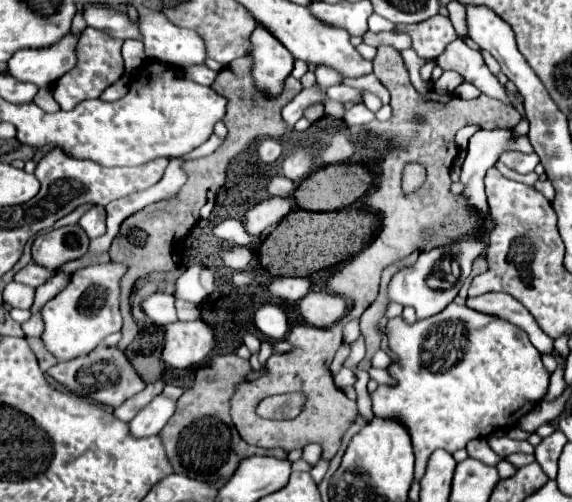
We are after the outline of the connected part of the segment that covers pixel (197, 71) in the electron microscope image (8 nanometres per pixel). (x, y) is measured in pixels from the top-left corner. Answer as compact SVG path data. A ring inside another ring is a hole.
M192 66L192 68L186 68L184 70L184 78L192 78L194 82L204 84L204 86L210 86L216 76L218 76L218 72L216 70L210 70L206 66Z

